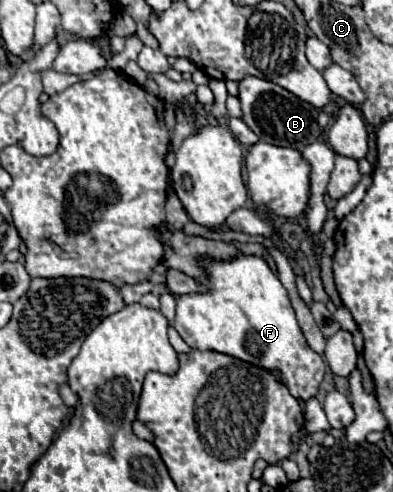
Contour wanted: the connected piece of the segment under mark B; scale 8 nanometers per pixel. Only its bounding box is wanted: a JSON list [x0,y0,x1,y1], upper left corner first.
[238,76,322,152]

